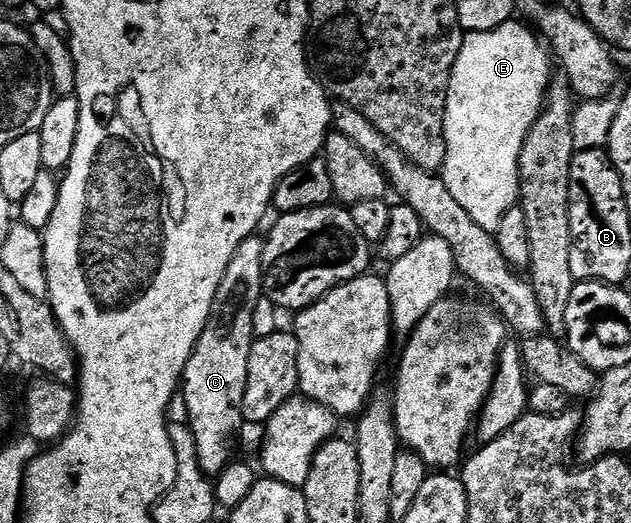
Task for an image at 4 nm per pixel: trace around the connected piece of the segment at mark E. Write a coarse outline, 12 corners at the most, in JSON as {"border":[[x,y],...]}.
{"border":[[516,19],[468,33],[442,178],[495,234],[518,205],[549,50]]}

